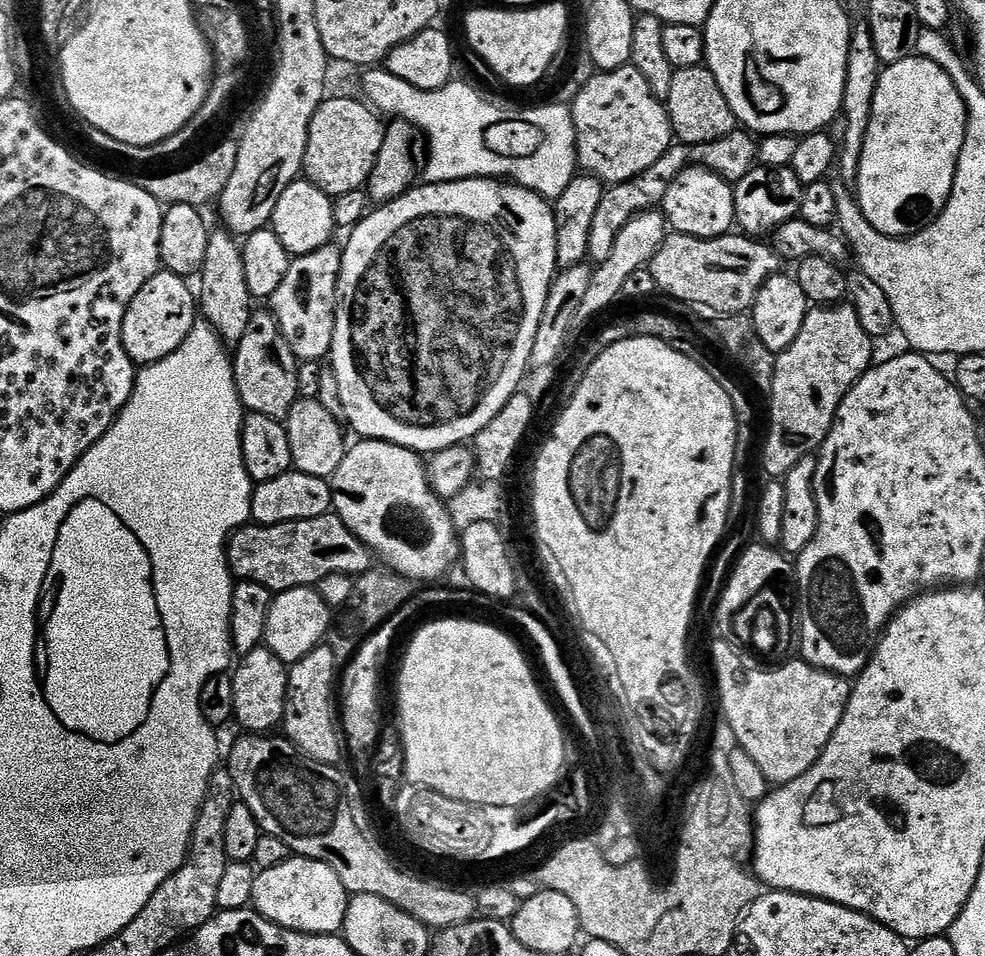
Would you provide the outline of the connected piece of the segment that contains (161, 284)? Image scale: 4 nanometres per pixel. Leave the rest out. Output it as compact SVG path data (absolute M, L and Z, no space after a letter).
M161 270L138 290L134 302L126 310L126 318L122 322L122 342L126 346L126 354L137 366L147 366L162 362L190 334L190 330L198 323L198 296L187 279L173 272Z

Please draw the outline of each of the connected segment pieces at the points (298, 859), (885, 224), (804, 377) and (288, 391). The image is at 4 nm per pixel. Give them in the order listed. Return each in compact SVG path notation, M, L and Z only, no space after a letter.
M293 855L286 862L282 862L282 866L270 866L257 871L251 907L270 922L288 928L292 932L305 932L311 936L330 936L343 929L349 899L350 894L346 886L342 886L342 878L338 878L338 874L330 870L330 866L305 856Z
M913 54L907 56L902 62L894 62L893 64L887 65L881 71L878 90L874 94L874 102L872 103L870 126L866 130L866 142L864 143L862 158L860 159L860 172L856 175L854 185L854 192L860 201L862 214L881 234L884 236L913 236L914 234L918 234L918 230L930 226L940 217L942 210L946 206L946 202L950 198L950 190L954 186L958 158L962 154L962 142L966 138L967 121L968 111L964 105L964 96L958 94L958 90L950 78L950 74L946 74L946 70L942 70L942 66L938 66L932 60L927 60L926 58Z
M841 302L831 306L812 306L806 314L806 322L802 322L802 330L798 330L798 338L790 342L790 346L776 358L774 382L770 399L772 399L772 425L768 428L768 441L764 444L764 468L769 477L782 478L802 458L819 453L824 446L832 423L836 421L836 411L846 394L864 377L864 373L872 367L872 338L862 330L858 314L851 303Z
M268 310L253 311L242 342L234 348L234 371L240 403L248 412L266 414L283 421L300 396L297 367L296 355L288 349L288 344L282 338L275 316Z

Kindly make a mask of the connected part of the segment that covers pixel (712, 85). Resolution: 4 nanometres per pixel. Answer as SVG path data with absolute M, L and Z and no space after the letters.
M706 66L676 69L674 79L670 82L666 107L672 123L672 135L681 144L709 144L718 138L726 138L726 134L735 132L738 128L736 115L734 110L730 110L730 102L726 102L726 94L722 94L722 86L718 86L718 78L714 78L714 74Z

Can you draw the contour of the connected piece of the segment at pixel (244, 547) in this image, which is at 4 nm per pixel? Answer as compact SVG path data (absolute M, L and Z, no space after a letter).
M335 514L281 524L249 522L233 532L226 551L228 566L237 581L261 584L274 594L318 586L330 574L355 578L374 566L373 552Z

